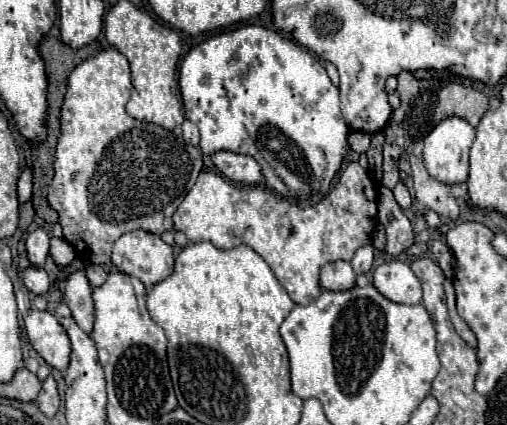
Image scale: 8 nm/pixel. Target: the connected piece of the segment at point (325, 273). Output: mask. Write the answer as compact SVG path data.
M333 261L321 269L321 287L329 291L347 291L347 287L355 287L355 277L349 263Z

